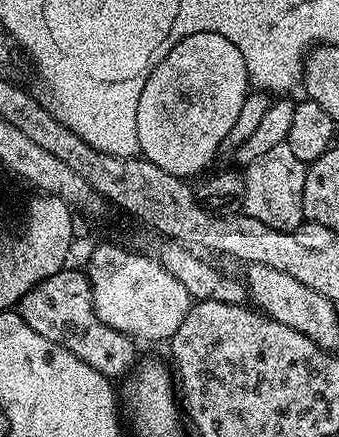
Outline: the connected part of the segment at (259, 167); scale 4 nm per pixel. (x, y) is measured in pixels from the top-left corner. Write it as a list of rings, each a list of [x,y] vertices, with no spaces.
[[[280,144],[261,154],[244,171],[244,198],[242,211],[245,215],[266,223],[272,229],[296,231],[304,223],[302,210],[303,184],[306,182],[306,163],[295,157],[289,144]]]

